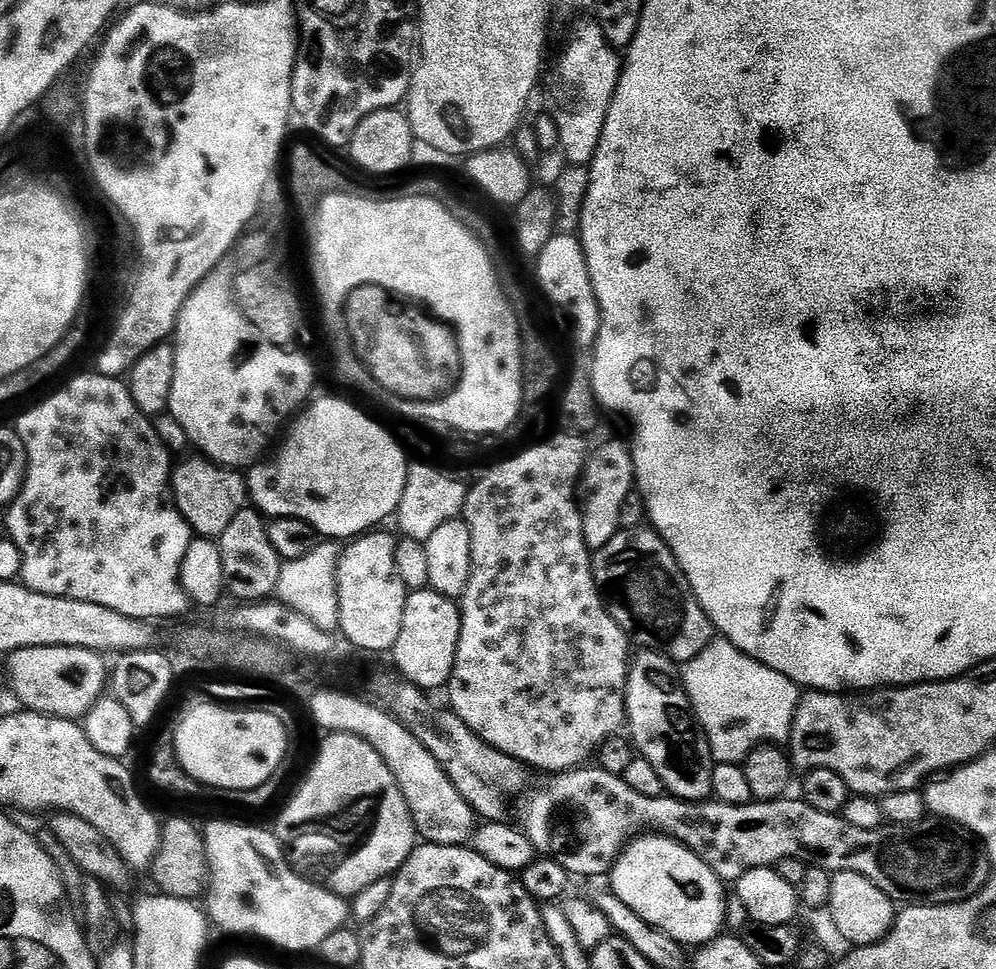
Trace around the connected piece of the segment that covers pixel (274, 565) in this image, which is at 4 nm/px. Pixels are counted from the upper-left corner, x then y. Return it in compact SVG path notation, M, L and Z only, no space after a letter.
M246 506L234 514L230 526L218 537L222 550L224 586L229 597L247 602L264 602L275 593L280 581L282 561L278 550L270 543L265 517L255 507Z

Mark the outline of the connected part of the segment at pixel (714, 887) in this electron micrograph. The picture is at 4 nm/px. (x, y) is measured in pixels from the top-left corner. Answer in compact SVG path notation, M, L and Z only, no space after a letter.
M645 834L633 840L612 867L611 880L611 891L622 898L638 918L650 922L652 928L665 932L680 944L703 946L725 931L728 908L725 881L716 876L698 854L669 836Z

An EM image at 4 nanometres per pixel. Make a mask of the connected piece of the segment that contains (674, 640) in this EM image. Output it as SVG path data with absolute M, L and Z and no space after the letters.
M651 527L625 528L616 532L614 538L606 542L606 546L595 549L592 573L596 585L600 587L600 595L612 611L614 622L622 626L633 645L641 644L641 649L658 652L683 666L702 654L702 650L706 650L706 646L714 639L712 619L704 613L704 607L698 602L688 576L680 569L676 555L668 549L668 544L660 537L659 532Z

